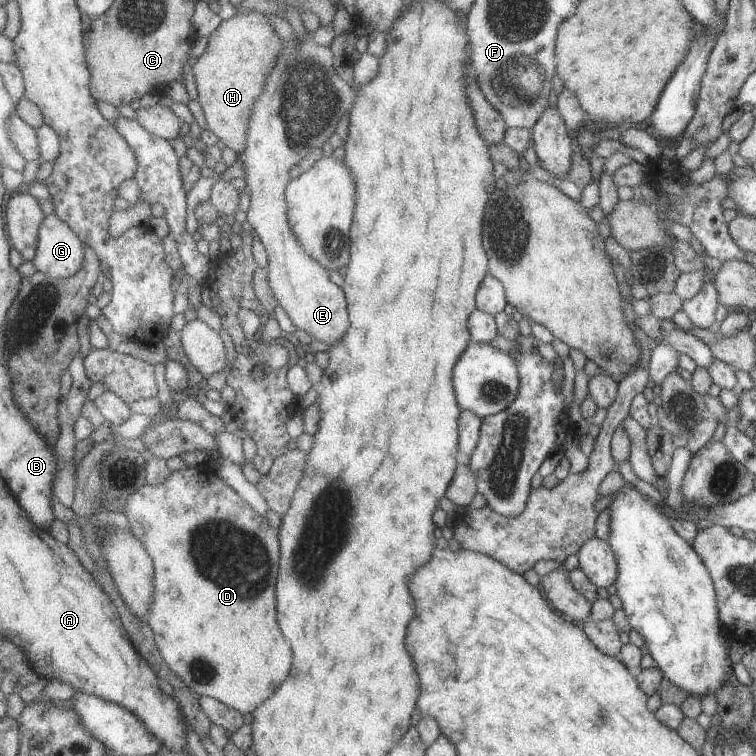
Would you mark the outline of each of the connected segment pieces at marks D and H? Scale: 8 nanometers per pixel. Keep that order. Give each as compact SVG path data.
M211 461L199 466L187 466L175 470L171 478L163 484L145 484L137 492L133 492L125 504L124 515L131 526L131 532L147 547L156 566L156 598L149 613L148 623L154 630L156 643L161 649L167 664L184 680L184 683L201 696L213 697L243 714L253 714L254 710L269 700L277 688L289 678L293 668L293 650L287 642L285 634L281 634L281 626L277 622L277 578L279 578L279 562L281 562L281 544L279 531L274 529L269 520L259 516L231 486L227 486L217 476L217 464Z
M251 11L221 22L211 33L206 51L192 63L207 128L239 155L247 150L253 106L265 94L269 74L286 45L267 17Z

